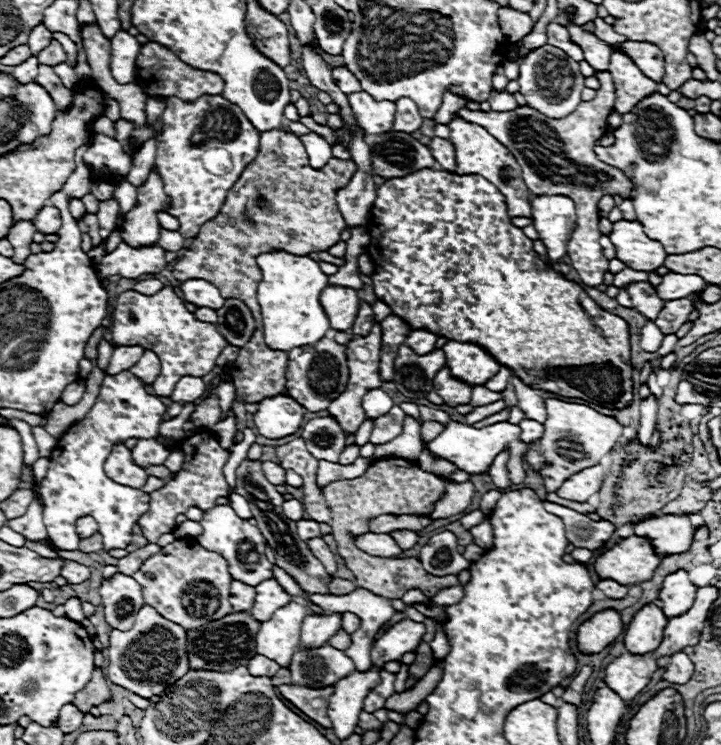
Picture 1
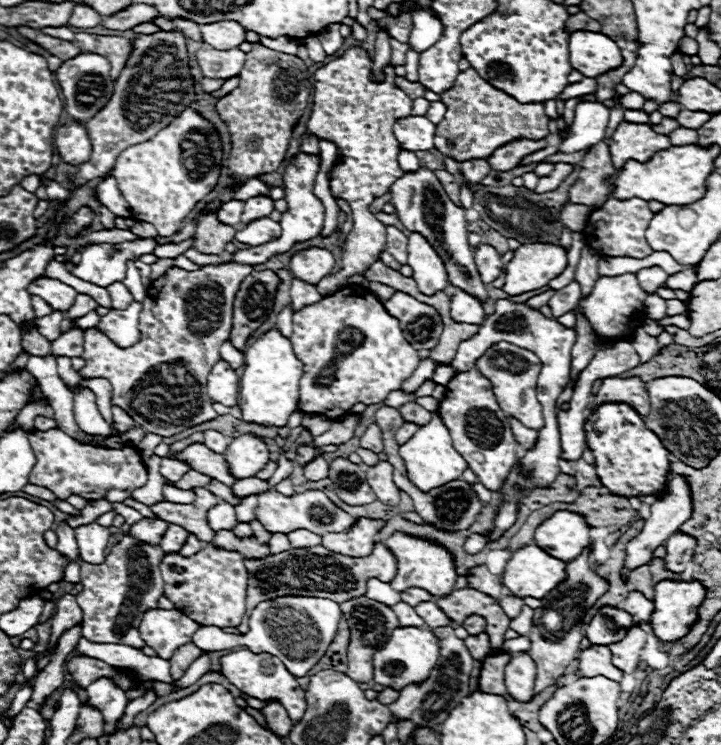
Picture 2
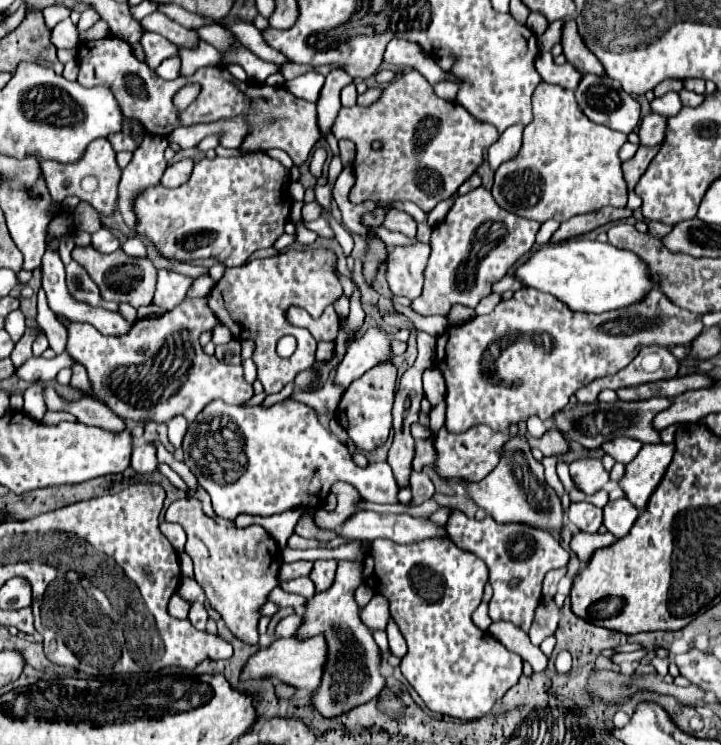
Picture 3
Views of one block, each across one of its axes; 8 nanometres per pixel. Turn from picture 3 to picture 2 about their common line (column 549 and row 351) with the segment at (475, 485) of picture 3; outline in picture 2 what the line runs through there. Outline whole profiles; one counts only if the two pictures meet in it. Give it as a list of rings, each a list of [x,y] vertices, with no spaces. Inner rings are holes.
[[[498,342],[492,348],[486,350],[484,356],[480,356],[474,364],[486,378],[492,380],[494,384],[494,394],[498,398],[500,408],[508,414],[508,416],[516,416],[524,426],[528,428],[542,428],[544,418],[542,418],[542,406],[536,398],[536,382],[538,382],[538,374],[540,374],[540,360],[534,352],[518,348],[510,342]]]

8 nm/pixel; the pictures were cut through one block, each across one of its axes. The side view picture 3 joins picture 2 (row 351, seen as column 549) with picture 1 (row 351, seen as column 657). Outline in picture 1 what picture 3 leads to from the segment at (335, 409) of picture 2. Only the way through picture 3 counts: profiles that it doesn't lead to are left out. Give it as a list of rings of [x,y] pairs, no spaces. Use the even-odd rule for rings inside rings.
[[[330,338],[318,340],[318,344],[300,346],[288,352],[286,366],[286,394],[302,404],[308,412],[320,412],[336,400],[348,384],[348,366],[346,366],[346,346]]]

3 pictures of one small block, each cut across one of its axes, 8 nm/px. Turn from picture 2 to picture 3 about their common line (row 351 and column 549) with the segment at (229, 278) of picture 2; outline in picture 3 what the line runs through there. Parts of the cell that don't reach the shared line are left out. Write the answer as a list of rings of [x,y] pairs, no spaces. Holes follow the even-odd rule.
[[[542,82],[534,96],[534,122],[524,128],[524,144],[516,160],[496,170],[492,196],[504,210],[536,222],[566,222],[572,216],[604,206],[626,206],[626,180],[618,158],[626,134],[590,122],[578,108],[572,90]]]

